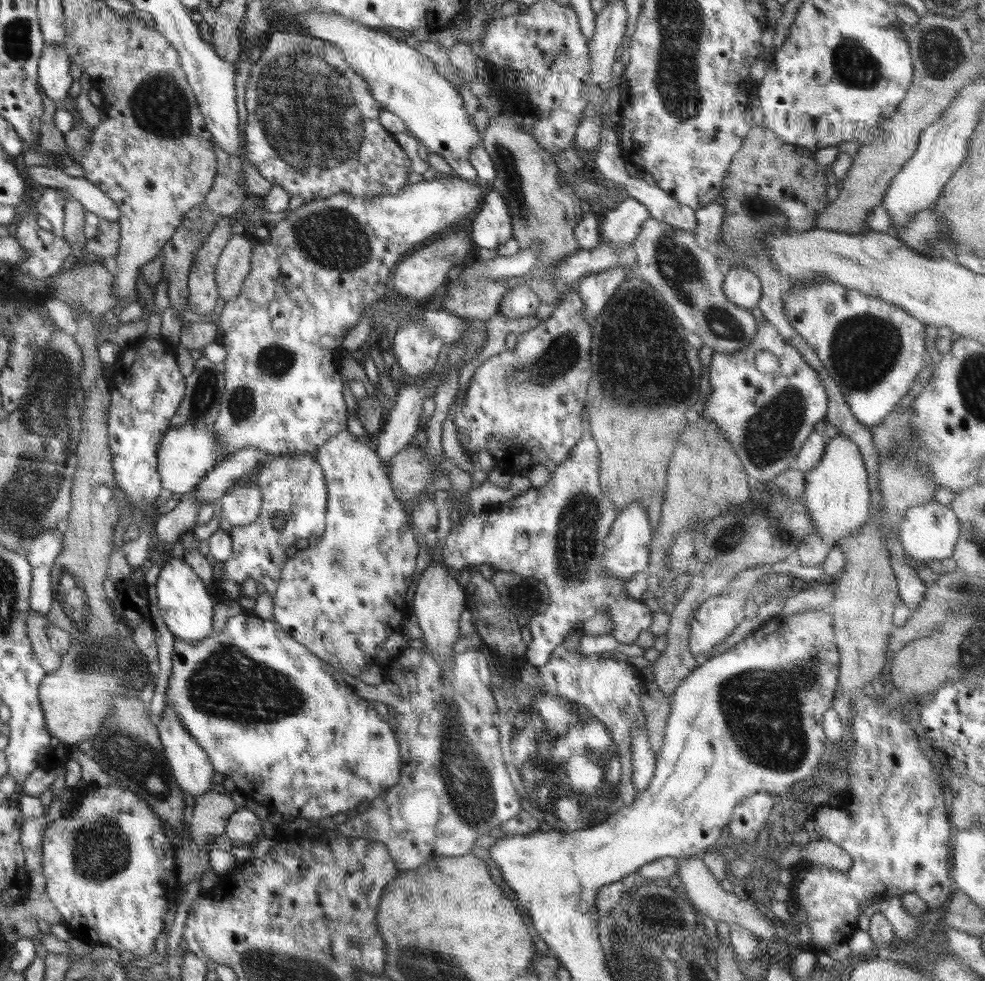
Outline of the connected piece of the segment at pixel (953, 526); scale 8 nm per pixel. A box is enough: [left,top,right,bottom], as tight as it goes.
[897,500,960,566]

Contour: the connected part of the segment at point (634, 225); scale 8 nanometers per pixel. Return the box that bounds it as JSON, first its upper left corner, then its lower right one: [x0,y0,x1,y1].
[600,195,649,251]

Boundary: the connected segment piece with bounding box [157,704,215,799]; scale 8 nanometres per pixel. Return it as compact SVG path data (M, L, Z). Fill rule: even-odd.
M165 704L165 710L160 720L160 724L157 725L159 731L159 738L163 745L166 757L170 763L172 769L172 775L178 784L178 787L190 794L195 799L198 796L202 796L204 793L210 792L215 785L212 781L214 776L214 769L206 752L192 739L187 731L181 726L179 719L173 712L174 706Z

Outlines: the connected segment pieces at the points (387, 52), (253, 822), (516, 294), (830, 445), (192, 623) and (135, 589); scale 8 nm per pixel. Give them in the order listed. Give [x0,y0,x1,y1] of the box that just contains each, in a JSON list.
[[290,12,483,179],[224,807,263,845],[499,285,544,317],[803,434,871,542],[156,558,214,644],[109,567,150,630]]

